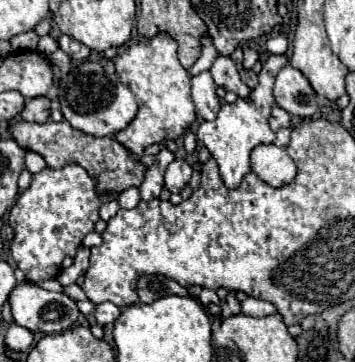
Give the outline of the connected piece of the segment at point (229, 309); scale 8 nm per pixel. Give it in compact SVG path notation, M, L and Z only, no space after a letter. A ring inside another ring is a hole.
M230 293L228 299L222 303L222 313L220 313L220 317L224 319L224 317L238 315L238 313L240 313L240 303L238 303L238 299L234 297L234 293Z

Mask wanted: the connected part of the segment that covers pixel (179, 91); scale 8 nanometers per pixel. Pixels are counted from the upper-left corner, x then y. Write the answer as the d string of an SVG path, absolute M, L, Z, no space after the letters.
M158 33L150 41L126 47L114 59L120 81L130 87L134 97L138 97L140 107L134 121L126 129L116 133L116 141L138 157L144 153L146 147L154 143L162 143L166 139L172 141L178 139L196 119L196 107L190 97L190 75L180 65L176 49L178 43L170 35Z

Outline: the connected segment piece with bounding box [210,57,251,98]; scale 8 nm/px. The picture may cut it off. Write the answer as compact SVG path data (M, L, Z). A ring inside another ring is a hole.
M216 57L214 65L210 67L212 79L216 81L216 85L224 87L226 91L234 91L238 97L247 98L251 89L240 81L236 63L230 57Z

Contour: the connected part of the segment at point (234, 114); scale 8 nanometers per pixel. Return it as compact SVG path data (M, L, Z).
M270 55L264 63L262 73L258 75L260 85L252 91L250 101L238 99L232 105L224 103L214 121L204 121L198 127L196 135L202 139L202 143L210 151L210 155L216 159L220 177L228 189L236 189L240 185L240 181L244 179L244 175L250 173L250 151L262 143L274 143L274 139L276 139L274 131L268 125L268 117L270 117L270 109L274 107L274 97L272 97L274 79L286 63L288 63L288 59L284 55Z

